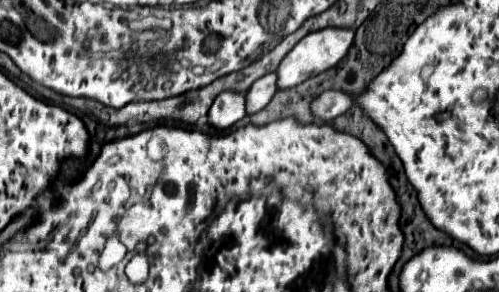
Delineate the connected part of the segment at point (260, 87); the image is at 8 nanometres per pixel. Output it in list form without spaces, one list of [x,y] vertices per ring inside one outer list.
[[[268,73],[268,75],[260,77],[246,91],[246,113],[252,115],[252,113],[258,113],[260,109],[264,109],[270,103],[274,93],[276,93],[276,73]]]

